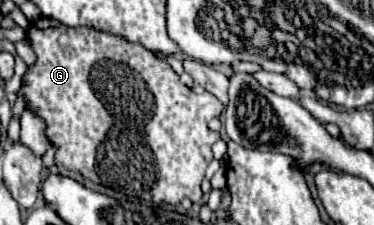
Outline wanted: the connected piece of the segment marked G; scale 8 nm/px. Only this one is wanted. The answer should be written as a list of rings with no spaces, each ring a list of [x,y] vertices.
[[[40,16],[38,20],[34,20],[28,28],[28,42],[36,54],[36,62],[32,66],[28,66],[28,70],[22,76],[22,88],[18,90],[18,96],[24,98],[26,106],[32,108],[46,124],[46,136],[50,140],[50,144],[56,148],[56,166],[58,168],[66,168],[72,172],[80,172],[84,178],[88,178],[94,184],[104,184],[110,186],[122,194],[128,196],[138,196],[142,200],[150,200],[150,202],[168,202],[168,204],[180,204],[182,198],[190,198],[192,202],[198,202],[202,198],[202,190],[200,190],[200,182],[204,180],[204,172],[206,166],[212,160],[212,144],[220,138],[218,132],[212,132],[208,128],[208,122],[212,118],[218,118],[224,110],[224,106],[220,104],[220,100],[208,92],[202,94],[194,94],[186,84],[180,82],[180,76],[170,68],[170,64],[166,64],[164,60],[160,60],[158,56],[154,56],[150,50],[144,50],[142,46],[124,42],[122,38],[112,38],[112,34],[100,34],[96,30],[88,30],[88,28],[70,28],[64,26],[52,18],[44,18]]]

